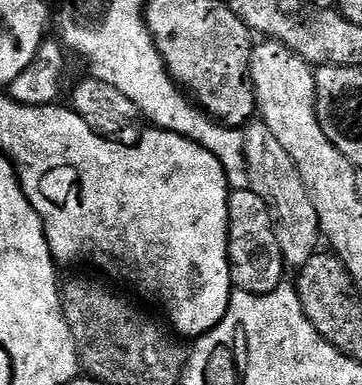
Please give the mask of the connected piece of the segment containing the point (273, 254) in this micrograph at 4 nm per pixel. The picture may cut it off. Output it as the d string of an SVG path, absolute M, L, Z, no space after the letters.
M247 189L231 190L228 201L228 217L230 218L230 282L239 291L247 291L253 295L267 295L277 287L283 286L282 274L288 271L282 259L280 241L274 232L274 219L270 204L263 196Z

